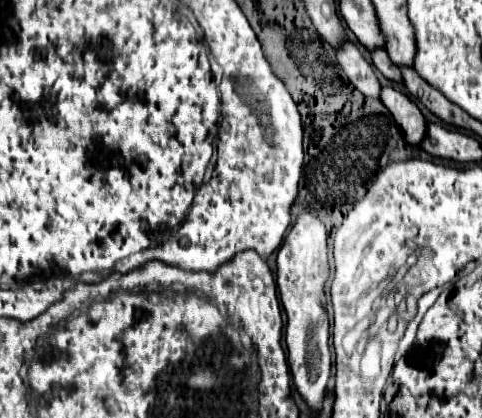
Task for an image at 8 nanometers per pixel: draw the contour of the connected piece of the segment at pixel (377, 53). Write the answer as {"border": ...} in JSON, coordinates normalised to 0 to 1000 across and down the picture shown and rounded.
{"border":[[[774,117],[774,122],[770,122],[770,141],[774,141],[774,156],[778,156],[803,189],[832,194],[832,170],[828,170],[828,160],[803,136],[803,122],[799,122],[799,117]]]}

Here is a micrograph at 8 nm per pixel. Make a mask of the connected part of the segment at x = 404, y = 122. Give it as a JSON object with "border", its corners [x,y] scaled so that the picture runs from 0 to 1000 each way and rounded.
{"border":[[[790,208],[790,242],[795,251],[811,266],[811,275],[820,280],[824,299],[836,313],[836,333],[849,337],[853,347],[869,347],[878,323],[882,323],[882,280],[869,266],[869,256],[832,218],[815,213],[815,208]]]}

